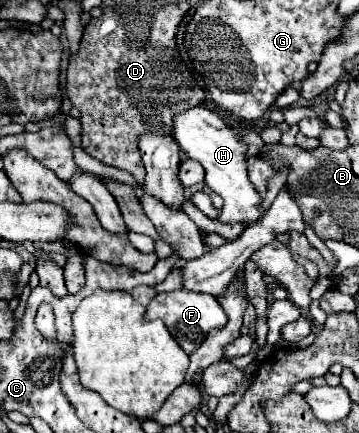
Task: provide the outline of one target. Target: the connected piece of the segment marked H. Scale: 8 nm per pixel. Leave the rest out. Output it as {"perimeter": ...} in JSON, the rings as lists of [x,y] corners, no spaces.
{"perimeter":[[[192,107],[174,119],[174,137],[190,159],[202,163],[206,169],[206,185],[222,197],[224,207],[220,213],[222,223],[256,223],[264,213],[260,211],[262,197],[248,179],[248,147],[214,111],[208,107]]]}

